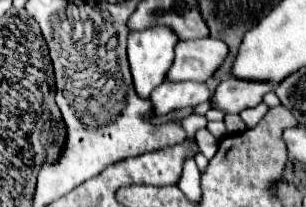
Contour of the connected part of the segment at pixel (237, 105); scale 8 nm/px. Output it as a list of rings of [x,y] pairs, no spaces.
[[[227,79],[213,93],[213,107],[225,113],[241,113],[247,107],[261,103],[263,95],[273,91],[275,83],[251,83],[245,79]]]

